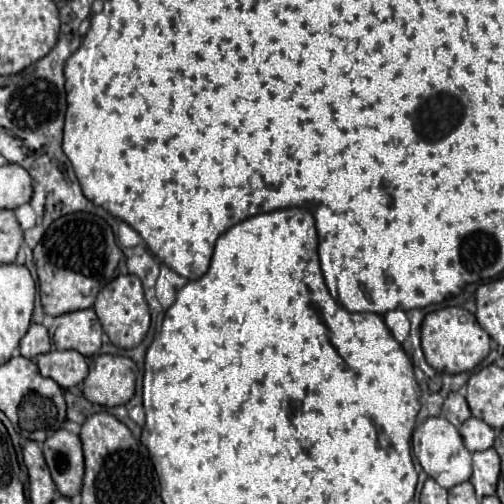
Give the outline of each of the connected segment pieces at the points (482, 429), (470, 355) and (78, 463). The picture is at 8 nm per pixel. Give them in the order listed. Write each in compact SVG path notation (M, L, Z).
M473 416L459 428L459 432L461 432L461 438L463 438L463 442L465 442L469 452L487 450L495 442L493 428L489 424L485 424L483 420L473 418Z
M449 306L435 312L429 312L421 324L421 348L425 360L437 372L461 374L473 370L481 360L487 358L491 350L489 334L477 324L475 316L461 306Z
M61 428L45 440L43 454L57 490L65 498L79 494L83 482L83 452L79 436Z

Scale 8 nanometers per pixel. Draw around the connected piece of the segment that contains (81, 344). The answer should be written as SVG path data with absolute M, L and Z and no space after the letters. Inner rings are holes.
M93 308L61 314L49 328L53 346L57 350L77 350L83 356L95 356L101 348L101 324Z

